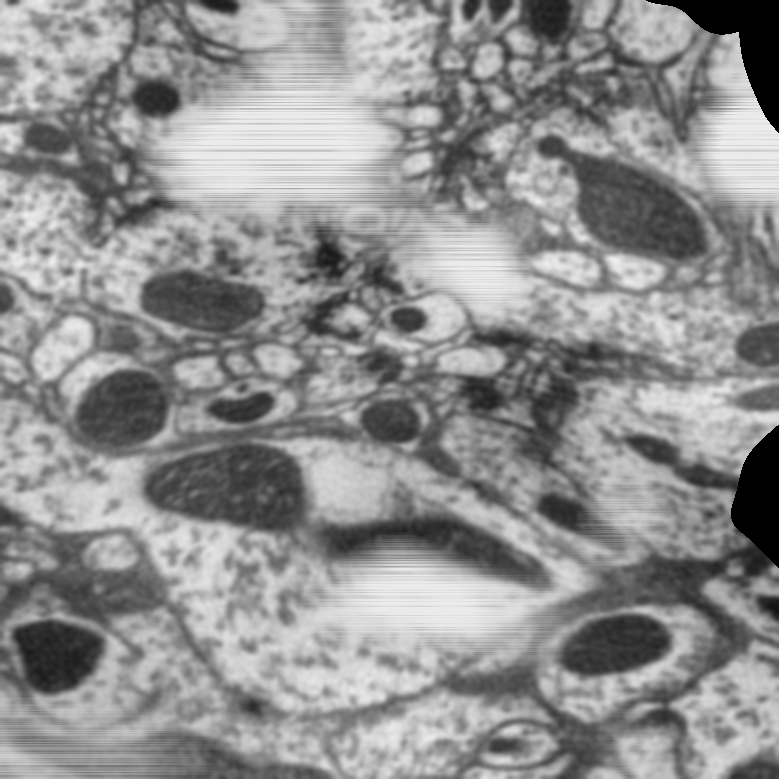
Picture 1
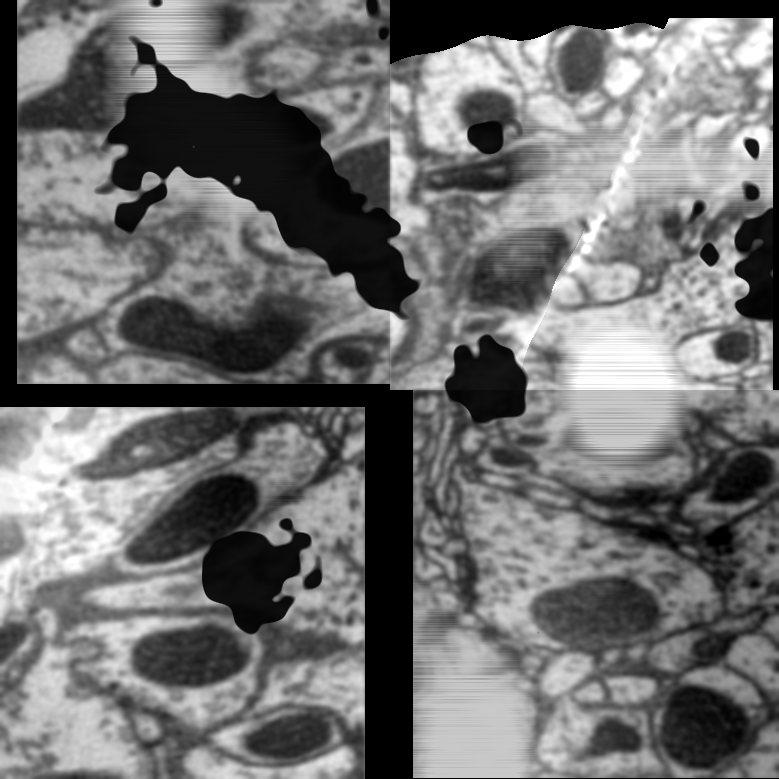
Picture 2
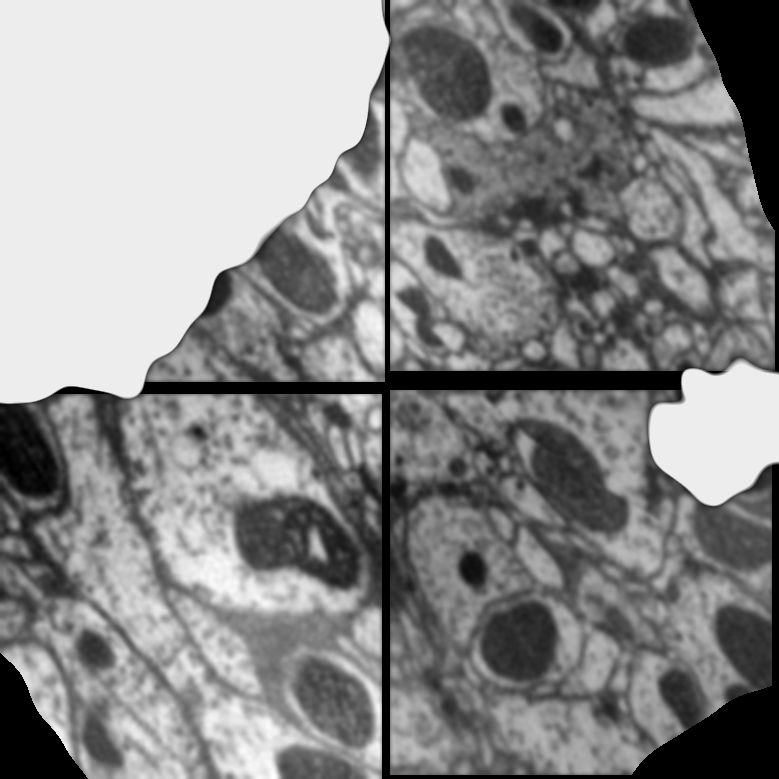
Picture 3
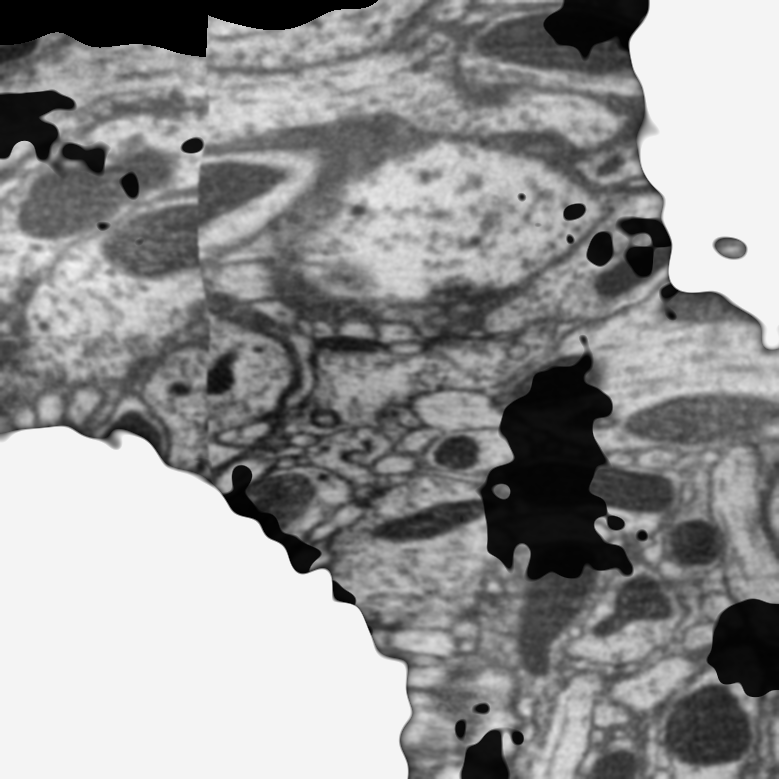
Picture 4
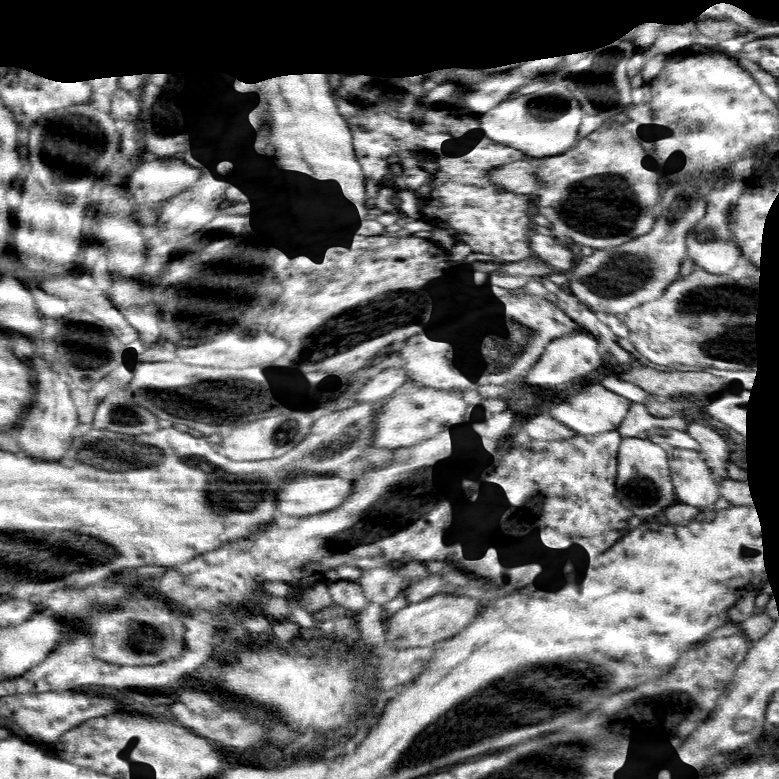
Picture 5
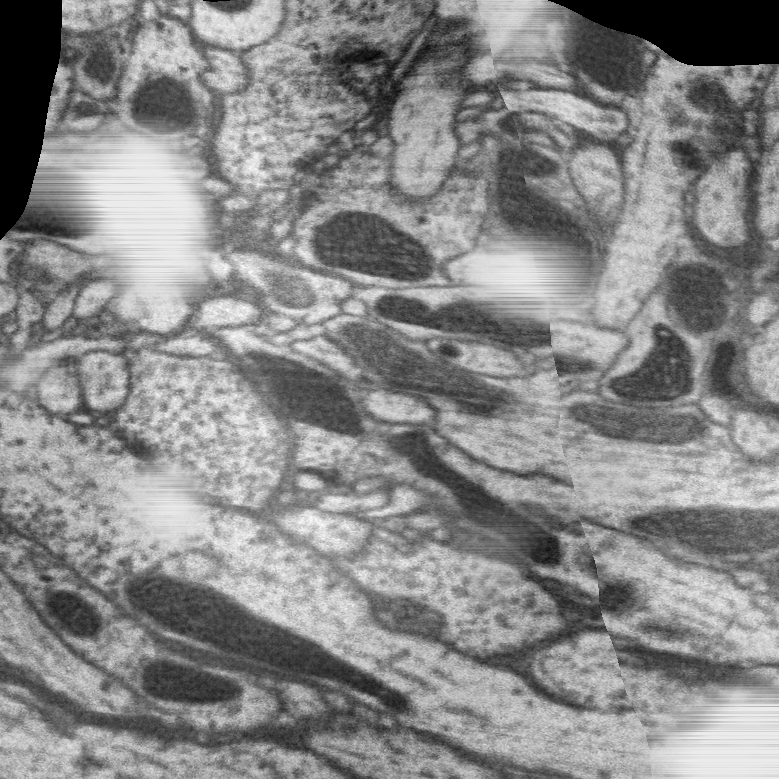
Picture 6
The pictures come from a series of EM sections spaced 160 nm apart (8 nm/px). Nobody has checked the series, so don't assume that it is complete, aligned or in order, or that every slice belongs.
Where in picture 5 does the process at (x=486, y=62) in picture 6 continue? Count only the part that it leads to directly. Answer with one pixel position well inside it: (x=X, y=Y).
(x=160, y=181)

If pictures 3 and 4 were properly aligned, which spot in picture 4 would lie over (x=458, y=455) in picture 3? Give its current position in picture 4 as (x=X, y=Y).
(x=334, y=422)

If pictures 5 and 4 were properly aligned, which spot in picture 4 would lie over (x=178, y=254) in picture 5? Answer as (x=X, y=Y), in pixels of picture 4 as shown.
(x=606, y=633)

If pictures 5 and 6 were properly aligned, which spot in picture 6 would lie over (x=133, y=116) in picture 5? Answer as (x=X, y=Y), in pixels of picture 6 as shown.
(x=643, y=60)

